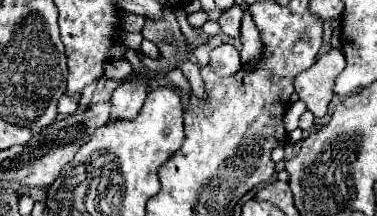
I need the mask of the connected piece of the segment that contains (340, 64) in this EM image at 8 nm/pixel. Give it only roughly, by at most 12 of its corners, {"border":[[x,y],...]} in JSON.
{"border":[[330,49],[294,79],[296,93],[314,117],[326,115],[334,81],[346,67]]}

